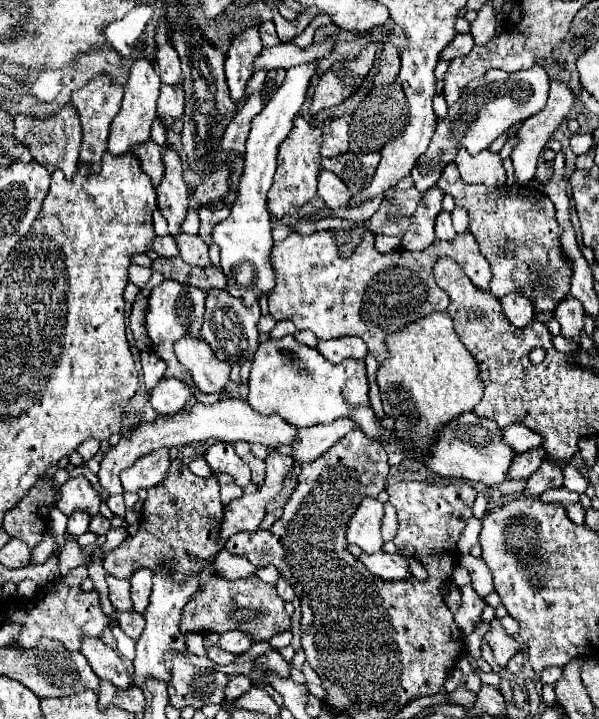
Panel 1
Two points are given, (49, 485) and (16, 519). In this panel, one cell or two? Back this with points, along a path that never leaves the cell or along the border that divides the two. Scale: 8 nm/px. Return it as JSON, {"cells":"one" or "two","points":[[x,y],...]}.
{"cells":"one","points":[[32,505]]}

